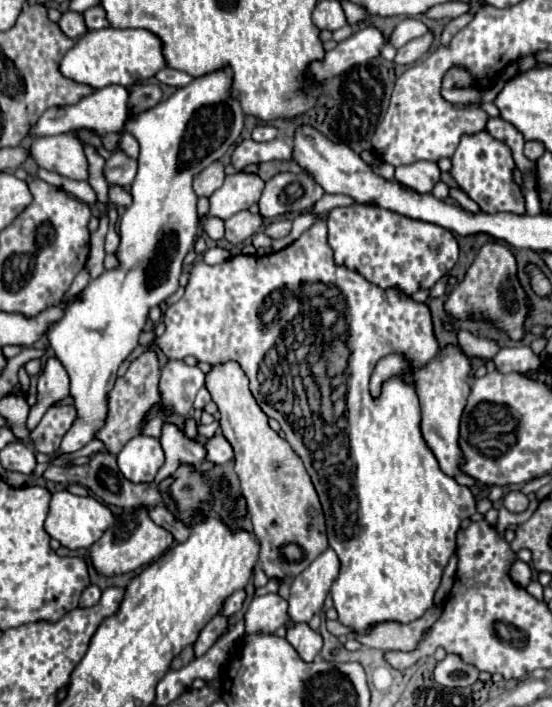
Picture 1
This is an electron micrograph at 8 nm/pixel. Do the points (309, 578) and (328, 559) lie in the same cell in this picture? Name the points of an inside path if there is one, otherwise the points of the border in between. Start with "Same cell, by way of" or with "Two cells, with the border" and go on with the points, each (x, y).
Same cell, by way of (313, 570)

